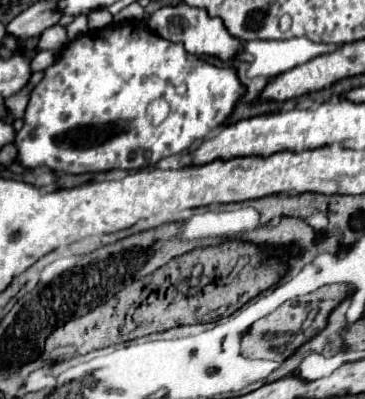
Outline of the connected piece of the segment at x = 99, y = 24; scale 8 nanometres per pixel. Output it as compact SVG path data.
M95 9L87 15L87 25L89 29L103 29L113 23L113 15L107 9Z

